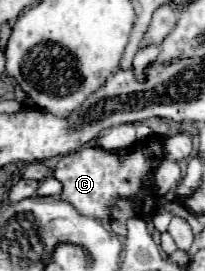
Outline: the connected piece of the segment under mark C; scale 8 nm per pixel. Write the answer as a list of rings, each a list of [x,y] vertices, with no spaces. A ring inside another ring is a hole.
[[[151,137],[143,143],[139,143],[139,149],[131,155],[111,155],[105,149],[99,147],[85,147],[77,153],[65,155],[53,175],[63,183],[63,193],[61,199],[69,201],[79,213],[87,217],[95,217],[99,221],[109,221],[111,207],[117,199],[127,197],[133,199],[137,205],[137,211],[151,209],[151,197],[155,195],[153,191],[153,169],[159,165],[163,151],[161,151],[161,141],[157,137]]]

